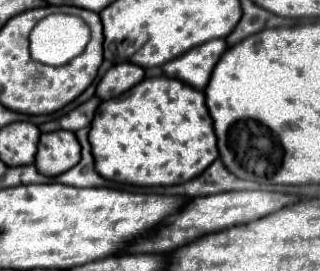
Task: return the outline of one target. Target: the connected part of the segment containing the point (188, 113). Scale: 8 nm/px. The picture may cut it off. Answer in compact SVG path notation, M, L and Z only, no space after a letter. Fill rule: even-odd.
M168 76L144 78L128 92L104 100L90 126L90 144L100 176L134 186L182 184L220 156L204 92Z

